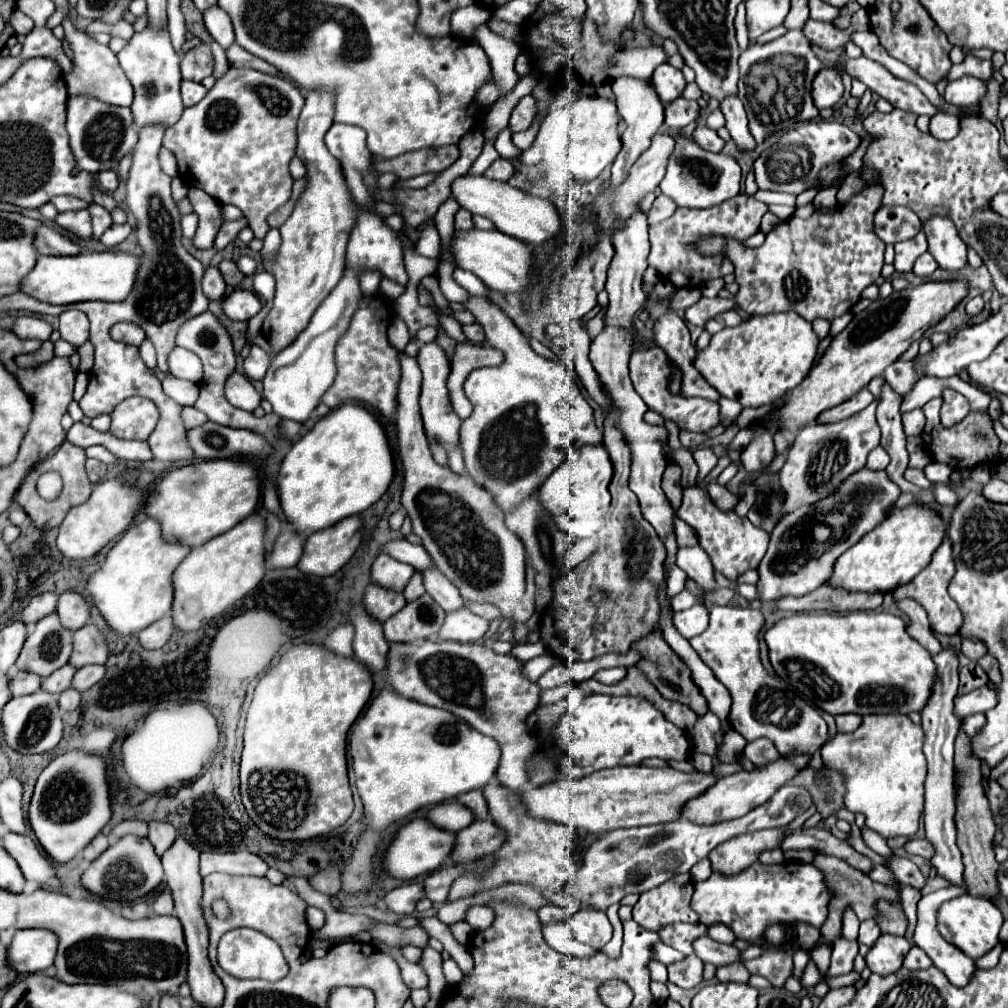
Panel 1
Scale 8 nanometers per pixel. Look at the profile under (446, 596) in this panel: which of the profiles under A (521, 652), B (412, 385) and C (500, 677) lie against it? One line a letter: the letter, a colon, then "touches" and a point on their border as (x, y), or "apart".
A: apart
B: touches (451, 582)
C: apart

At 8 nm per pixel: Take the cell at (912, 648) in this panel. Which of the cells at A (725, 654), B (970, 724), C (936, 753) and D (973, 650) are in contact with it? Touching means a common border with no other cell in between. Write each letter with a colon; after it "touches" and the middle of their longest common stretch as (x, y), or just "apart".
A: touches (804, 697)
B: apart
C: touches (933, 682)
D: apart

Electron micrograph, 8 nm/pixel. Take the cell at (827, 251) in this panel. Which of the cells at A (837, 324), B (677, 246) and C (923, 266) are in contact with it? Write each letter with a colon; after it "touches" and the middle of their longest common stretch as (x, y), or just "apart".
A: touches (840, 315)
B: touches (719, 252)
C: apart

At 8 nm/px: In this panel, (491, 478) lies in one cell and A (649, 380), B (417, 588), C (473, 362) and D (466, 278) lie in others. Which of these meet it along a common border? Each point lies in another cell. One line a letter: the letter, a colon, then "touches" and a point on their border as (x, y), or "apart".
A: apart
B: apart
C: touches (480, 367)
D: touches (479, 295)

